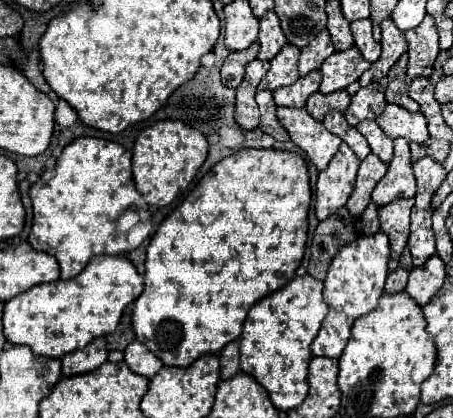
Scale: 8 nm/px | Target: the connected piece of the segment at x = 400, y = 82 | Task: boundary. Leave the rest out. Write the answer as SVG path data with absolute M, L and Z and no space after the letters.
M403 53L397 63L389 69L389 85L387 85L387 103L395 103L399 107L405 107L407 111L419 111L419 103L413 101L407 95L407 83L405 83L405 71L407 71L407 55Z

